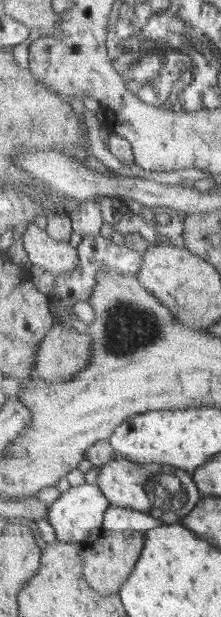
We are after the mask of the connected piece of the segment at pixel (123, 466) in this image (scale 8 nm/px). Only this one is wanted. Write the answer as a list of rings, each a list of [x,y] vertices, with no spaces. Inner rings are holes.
[[[122,458],[99,467],[96,484],[102,488],[112,505],[150,514],[168,525],[188,516],[188,512],[196,507],[203,497],[186,470],[166,464],[138,464]]]

